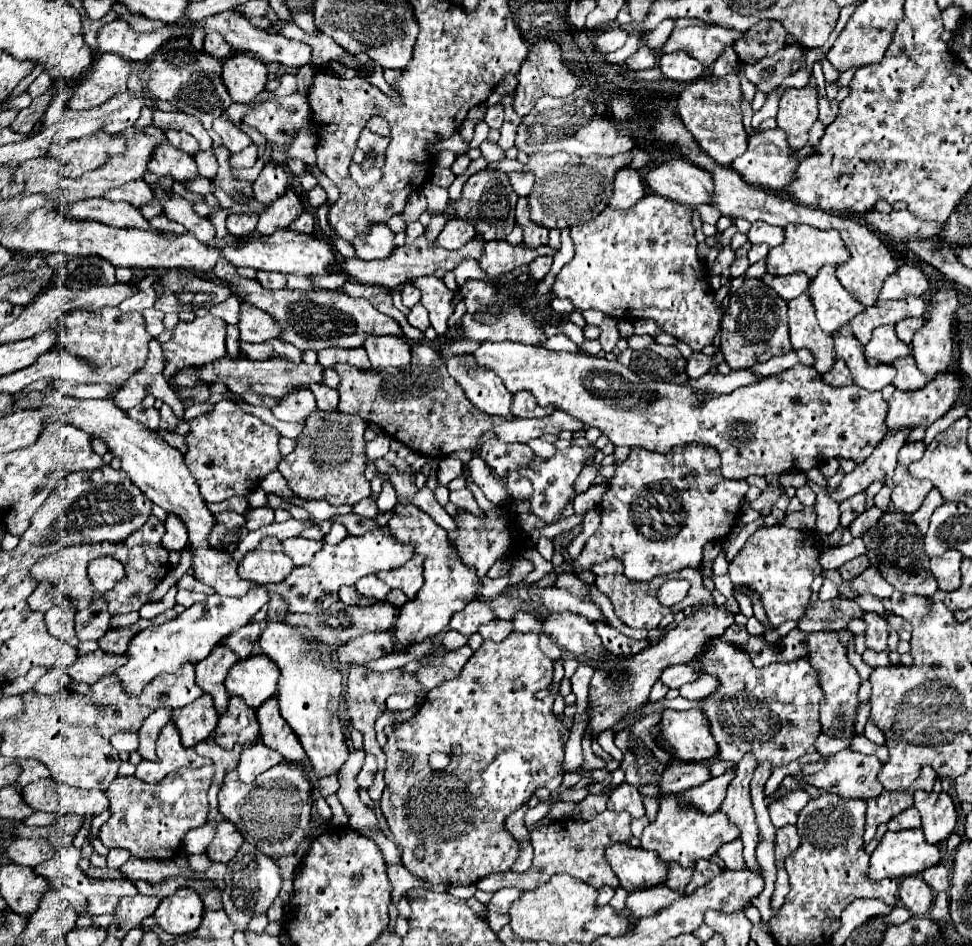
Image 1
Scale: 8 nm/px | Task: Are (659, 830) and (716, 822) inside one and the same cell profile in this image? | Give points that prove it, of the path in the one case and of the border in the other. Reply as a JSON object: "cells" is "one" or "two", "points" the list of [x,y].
{"cells":"one","points":[[662,836],[708,824]]}

